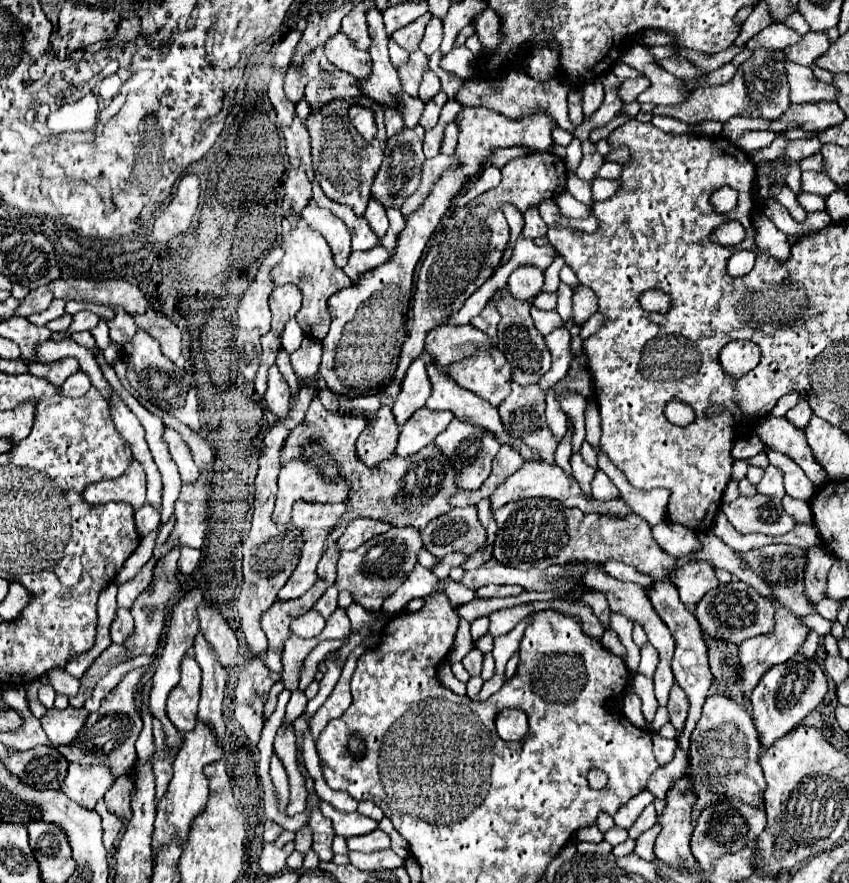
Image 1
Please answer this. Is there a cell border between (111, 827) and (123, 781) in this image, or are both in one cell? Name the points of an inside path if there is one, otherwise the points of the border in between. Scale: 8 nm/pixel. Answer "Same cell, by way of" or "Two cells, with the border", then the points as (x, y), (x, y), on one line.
Two cells, with the border (103, 799), (105, 800), (105, 803), (107, 804), (110, 812), (113, 812), (115, 816), (118, 816), (119, 819), (122, 819), (124, 821), (124, 827)

